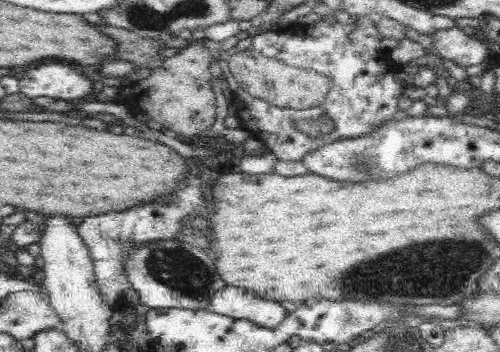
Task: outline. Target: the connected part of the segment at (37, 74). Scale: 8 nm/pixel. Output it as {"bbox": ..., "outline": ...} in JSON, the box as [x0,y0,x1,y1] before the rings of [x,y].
{"bbox":[18,63,94,102],"outline":[[[62,63],[41,64],[26,69],[18,76],[19,90],[26,97],[56,97],[67,102],[80,102],[92,91],[94,85],[78,70]]]}

